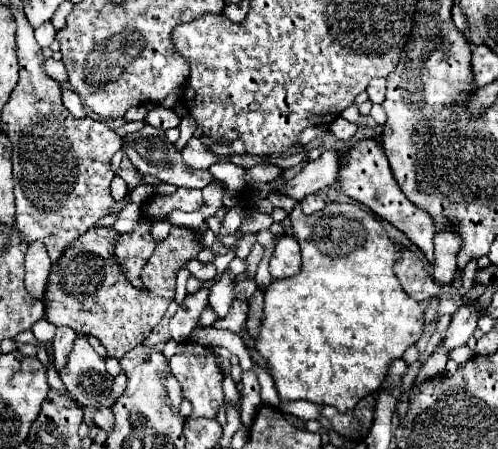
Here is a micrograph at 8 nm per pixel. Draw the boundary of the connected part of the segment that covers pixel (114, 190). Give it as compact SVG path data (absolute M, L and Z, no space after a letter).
M115 175L115 179L111 181L111 197L115 201L123 201L125 195L127 195L127 183L119 175Z

